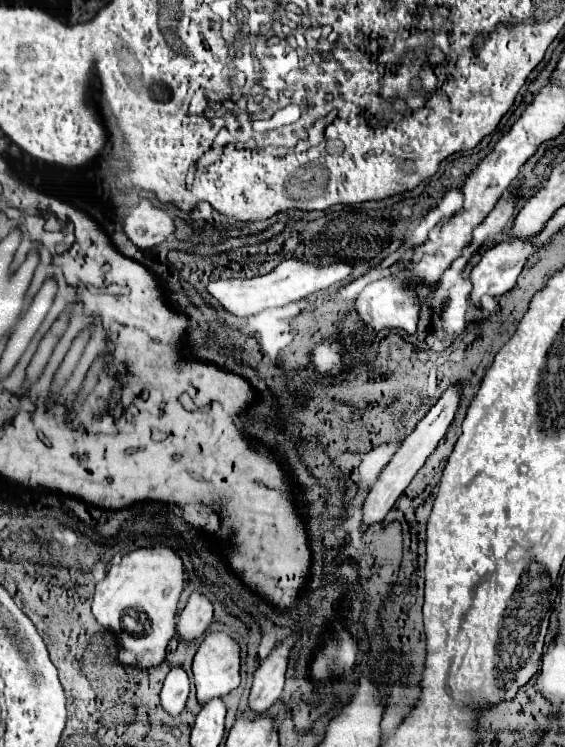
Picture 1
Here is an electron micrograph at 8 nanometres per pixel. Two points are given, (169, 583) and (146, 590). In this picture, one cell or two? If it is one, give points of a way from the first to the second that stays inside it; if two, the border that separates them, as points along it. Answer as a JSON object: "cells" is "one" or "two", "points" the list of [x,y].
{"cells":"one","points":[[158,587]]}

